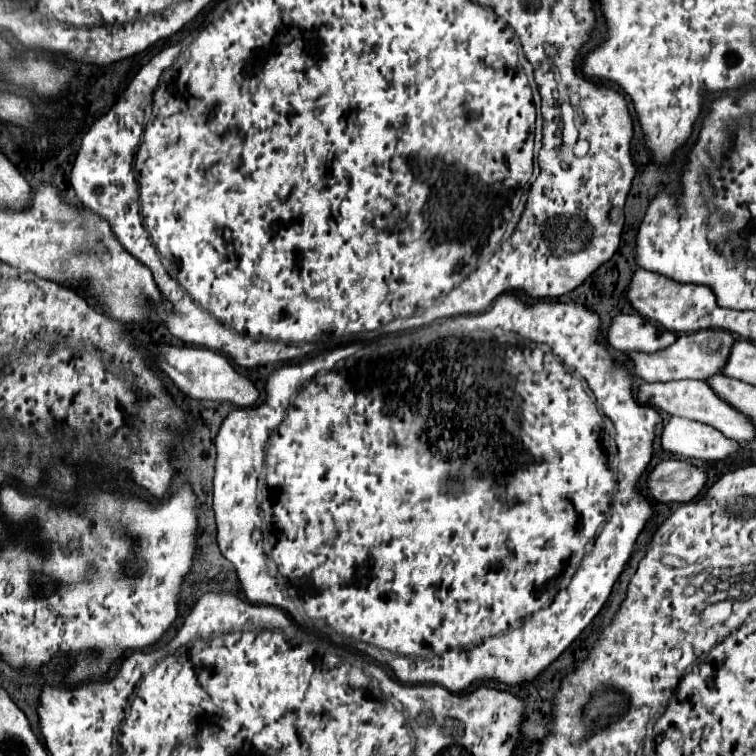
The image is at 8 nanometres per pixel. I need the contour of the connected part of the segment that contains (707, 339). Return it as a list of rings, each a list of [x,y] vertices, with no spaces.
[[[700,330],[692,334],[680,334],[674,344],[652,354],[628,352],[628,358],[634,364],[634,374],[644,382],[670,382],[670,380],[686,380],[686,378],[706,380],[714,374],[720,374],[720,368],[726,362],[732,344],[734,344],[734,336],[726,330]]]

